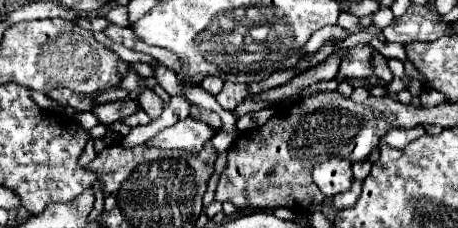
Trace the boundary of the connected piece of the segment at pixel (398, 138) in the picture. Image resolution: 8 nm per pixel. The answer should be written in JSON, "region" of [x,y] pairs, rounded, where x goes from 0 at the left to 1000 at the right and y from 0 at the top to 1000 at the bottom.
{"region":[[[902,557],[902,566],[852,566],[845,588],[832,610],[828,649],[832,636],[845,632],[860,649],[882,649],[897,610],[910,610],[928,592],[928,566],[924,557]]]}

